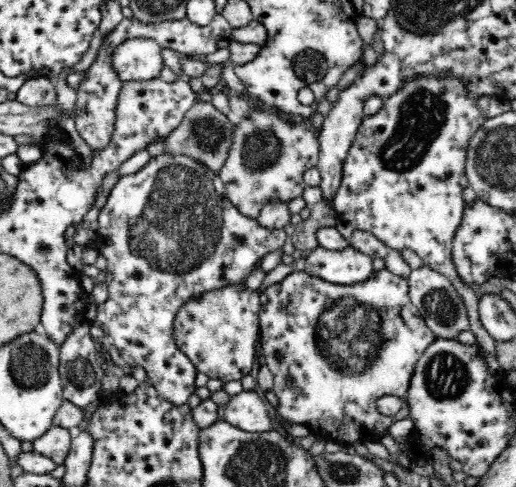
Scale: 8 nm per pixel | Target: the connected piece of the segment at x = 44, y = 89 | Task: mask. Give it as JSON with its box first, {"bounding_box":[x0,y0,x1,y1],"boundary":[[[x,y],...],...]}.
{"bounding_box":[16,76,57,106],"boundary":[[[35,76],[20,87],[16,101],[27,106],[55,106],[57,93],[54,80],[47,76]]]}

